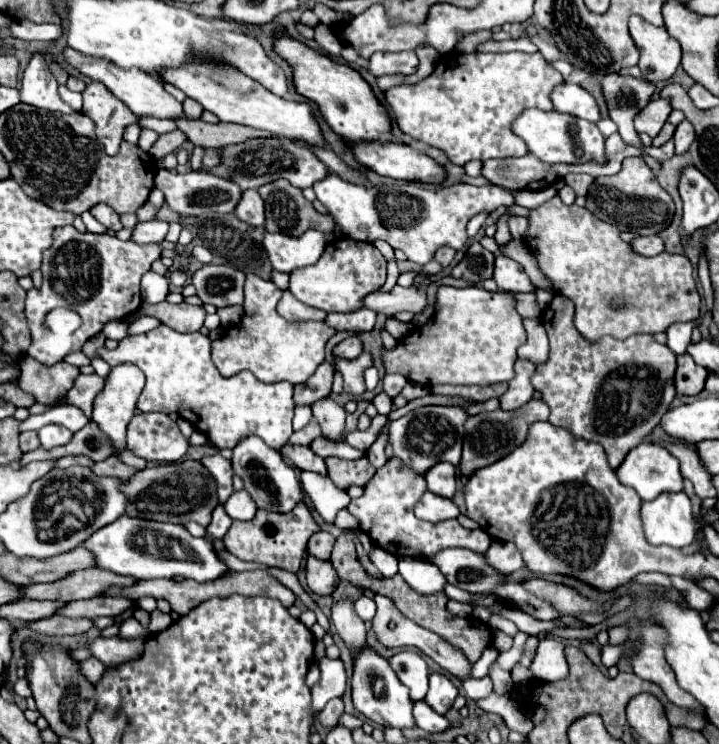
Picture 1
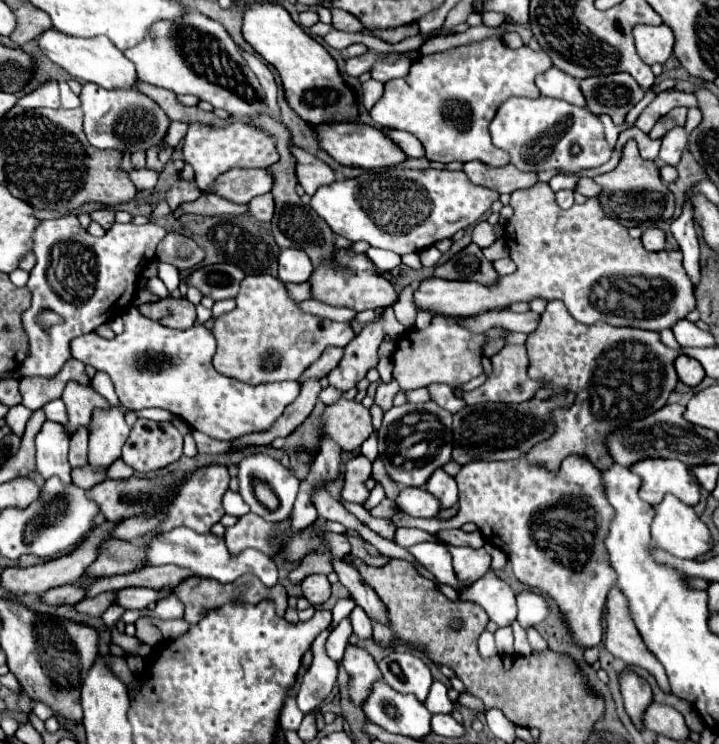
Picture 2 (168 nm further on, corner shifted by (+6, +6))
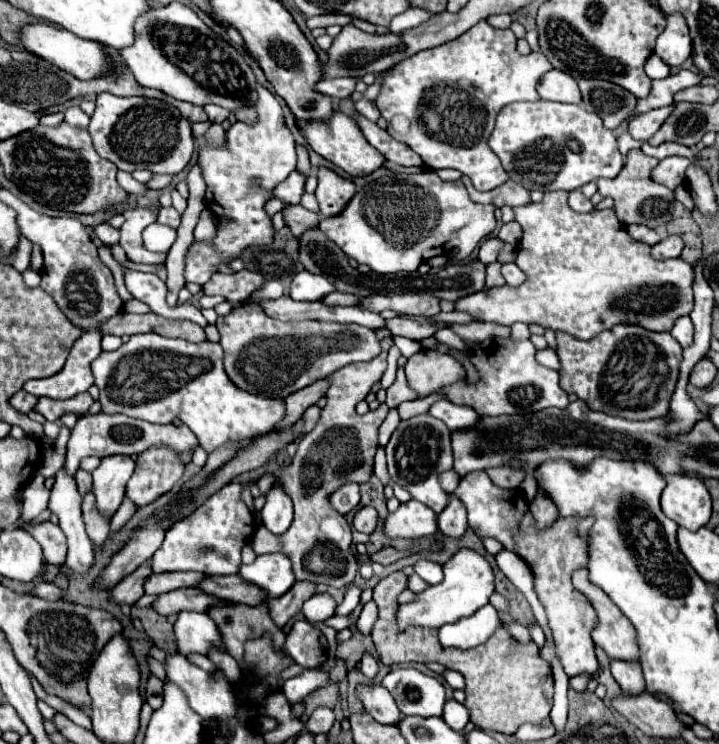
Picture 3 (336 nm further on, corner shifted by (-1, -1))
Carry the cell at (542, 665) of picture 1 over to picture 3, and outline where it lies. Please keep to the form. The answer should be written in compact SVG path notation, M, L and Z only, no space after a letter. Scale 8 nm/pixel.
M502 622L502 628L506 628L506 630L508 630L516 640L520 640L520 642L528 642L528 640L530 640L530 634L528 634L528 630L526 630L522 624Z

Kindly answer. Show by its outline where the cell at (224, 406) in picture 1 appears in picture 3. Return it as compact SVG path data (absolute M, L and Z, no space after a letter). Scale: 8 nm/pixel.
M154 332L134 334L114 352L102 352L92 362L100 390L102 412L170 424L176 416L198 436L206 452L226 442L272 430L284 418L284 400L262 398L238 390L224 372L222 346L212 342L190 344L182 338L164 338Z

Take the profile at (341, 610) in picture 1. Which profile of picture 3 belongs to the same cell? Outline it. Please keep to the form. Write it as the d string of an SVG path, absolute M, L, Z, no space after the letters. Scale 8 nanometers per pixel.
M370 684L358 688L358 698L362 700L366 712L380 724L386 726L398 726L402 720L402 714L382 684Z

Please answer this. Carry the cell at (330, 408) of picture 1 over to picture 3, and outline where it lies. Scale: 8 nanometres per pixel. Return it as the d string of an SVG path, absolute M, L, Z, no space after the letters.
M346 484L342 486L340 490L336 490L332 496L330 496L330 502L332 506L340 512L340 514L348 514L350 510L354 510L360 502L360 490L358 490L358 484Z

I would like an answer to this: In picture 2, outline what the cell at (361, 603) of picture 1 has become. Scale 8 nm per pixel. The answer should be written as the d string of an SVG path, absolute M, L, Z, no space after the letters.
M355 607L351 611L351 625L353 625L353 633L359 637L359 639L367 639L371 637L371 621L367 617L367 613L363 611L363 607Z

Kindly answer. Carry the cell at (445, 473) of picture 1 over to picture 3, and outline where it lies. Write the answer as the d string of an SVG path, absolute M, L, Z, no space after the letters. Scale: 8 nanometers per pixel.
M450 494L450 504L438 516L438 530L444 536L460 538L460 536L464 536L466 528L468 528L466 508L464 508L462 502L458 502L458 498L454 498L454 494Z

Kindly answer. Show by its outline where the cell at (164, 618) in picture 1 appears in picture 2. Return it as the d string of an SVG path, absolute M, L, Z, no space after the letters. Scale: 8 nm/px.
M169 595L167 599L161 599L153 611L149 611L153 619L179 619L183 617L183 605L177 601L175 595Z

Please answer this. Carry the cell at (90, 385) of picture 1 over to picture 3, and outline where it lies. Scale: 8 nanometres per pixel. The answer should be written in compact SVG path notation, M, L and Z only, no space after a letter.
M94 414L94 416L80 416L80 420L76 422L76 426L72 428L70 440L68 440L68 452L66 452L66 464L64 470L66 474L74 476L80 460L86 456L114 456L114 454L126 454L126 456L138 456L146 450L150 450L152 446L166 446L170 450L174 450L176 454L184 454L184 452L194 452L200 444L196 434L186 426L174 426L174 424L150 424L146 420L136 420L136 418L128 418L122 414Z

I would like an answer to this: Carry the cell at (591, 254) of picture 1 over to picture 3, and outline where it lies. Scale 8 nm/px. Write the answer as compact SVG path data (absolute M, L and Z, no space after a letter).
M546 192L540 202L530 202L512 210L516 222L522 226L524 236L518 244L516 264L524 268L528 280L518 286L502 286L488 292L476 292L456 302L456 310L472 314L476 320L512 326L516 322L540 324L554 332L566 332L578 340L590 340L602 330L616 324L638 324L646 330L666 332L674 326L674 320L688 316L694 308L694 270L680 258L654 260L650 246L636 242L618 222L614 210L596 210L578 214L568 206L568 192Z

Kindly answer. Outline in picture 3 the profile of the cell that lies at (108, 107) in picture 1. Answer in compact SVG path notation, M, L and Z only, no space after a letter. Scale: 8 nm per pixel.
M98 94L96 110L88 128L96 152L118 166L118 170L150 170L152 174L178 174L190 162L194 152L192 124L162 100L120 98L114 94Z

